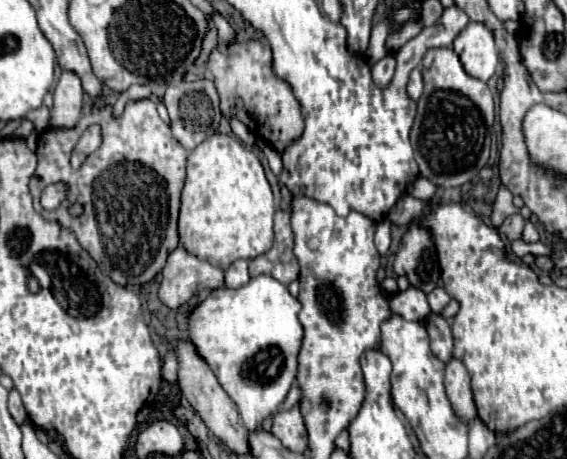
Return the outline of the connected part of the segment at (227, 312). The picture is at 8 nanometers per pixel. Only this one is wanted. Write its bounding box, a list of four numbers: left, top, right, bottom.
[190,275,304,431]

